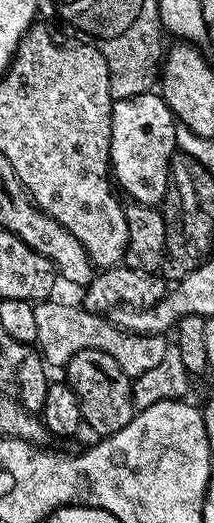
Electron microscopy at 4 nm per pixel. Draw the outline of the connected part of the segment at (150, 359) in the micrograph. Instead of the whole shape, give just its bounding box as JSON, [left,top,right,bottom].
[33,301,168,380]

